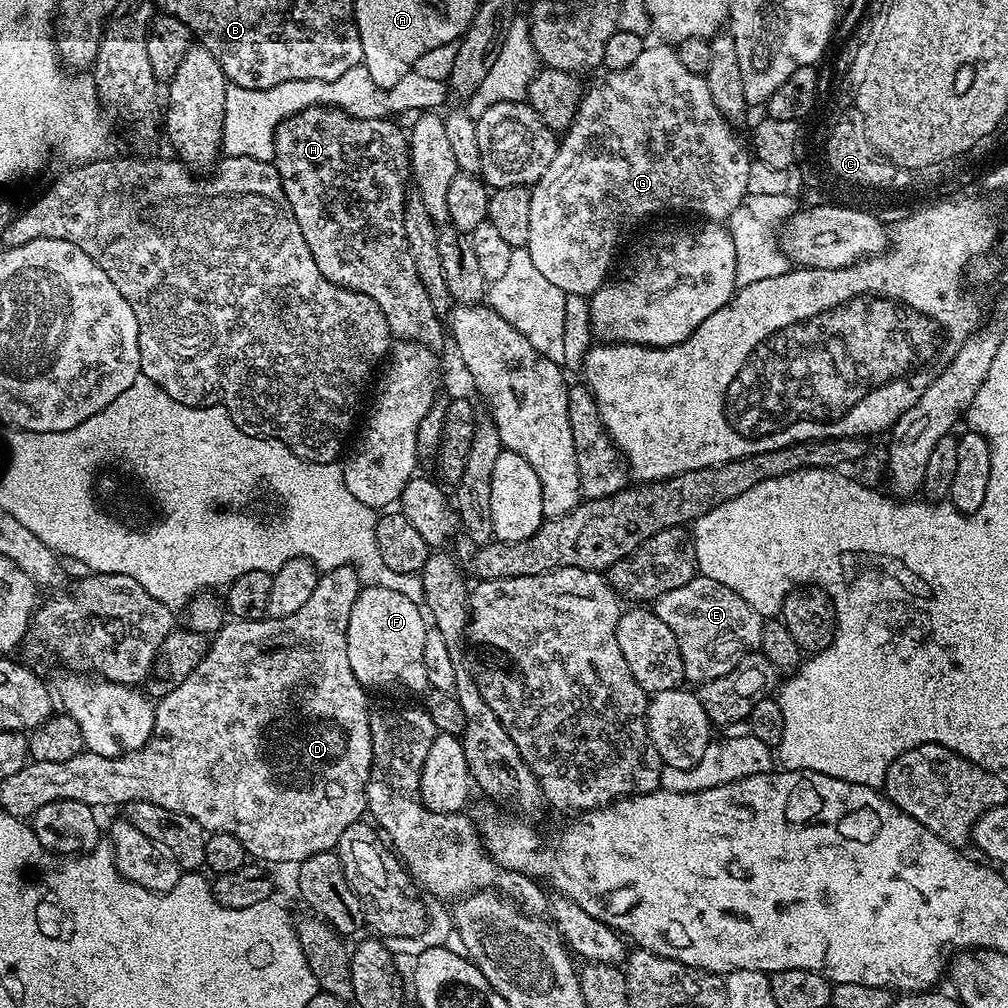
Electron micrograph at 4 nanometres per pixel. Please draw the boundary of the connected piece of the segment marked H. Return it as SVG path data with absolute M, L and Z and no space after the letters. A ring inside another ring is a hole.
M336 107L304 109L300 113L286 117L277 126L276 137L273 140L274 163L280 175L282 190L290 202L290 210L302 230L302 238L306 238L306 246L310 246L310 254L314 254L314 262L318 262L318 270L322 270L324 277L338 286L374 298L374 302L378 302L378 310L382 310L388 328L397 341L424 344L426 347L436 350L439 349L439 344L446 340L446 328L442 323L442 317L434 310L434 306L430 306L430 294L426 294L426 290L418 278L418 270L414 270L414 258L410 258L410 250L406 242L406 226L404 225L404 202L410 195L412 160L408 157L408 132L400 129L394 123L396 122L391 119L354 117Z

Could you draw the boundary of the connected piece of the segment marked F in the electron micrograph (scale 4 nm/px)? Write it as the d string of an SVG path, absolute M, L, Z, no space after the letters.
M365 585L350 610L347 654L355 677L365 688L400 688L423 693L429 689L422 653L428 622L421 605L389 587Z

